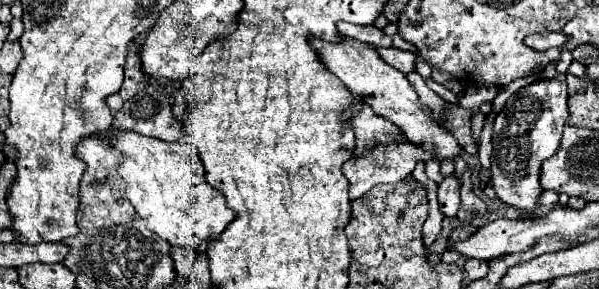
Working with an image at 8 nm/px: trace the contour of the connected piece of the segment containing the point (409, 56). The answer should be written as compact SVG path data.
M375 48L379 52L379 56L393 68L401 70L403 74L415 70L415 54L413 52L407 52L407 50L399 50L399 48Z

